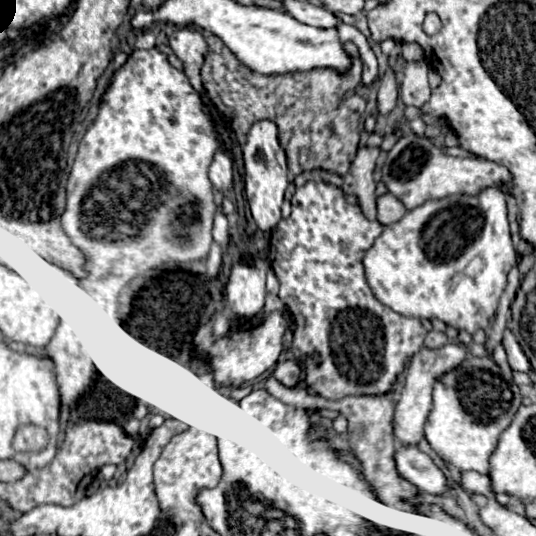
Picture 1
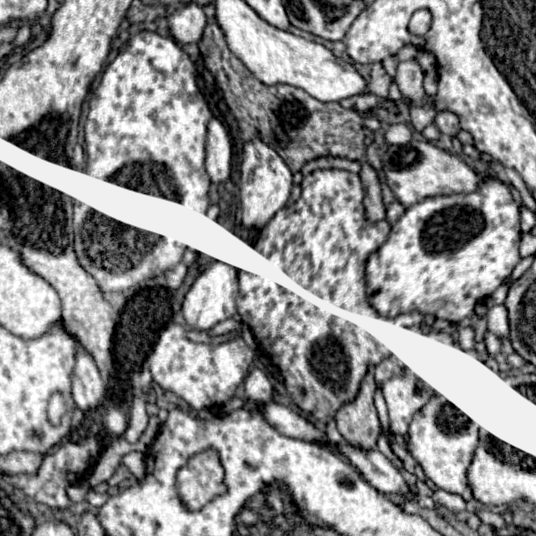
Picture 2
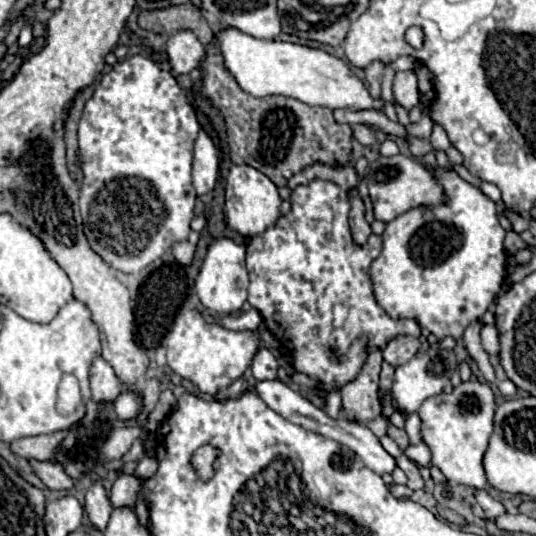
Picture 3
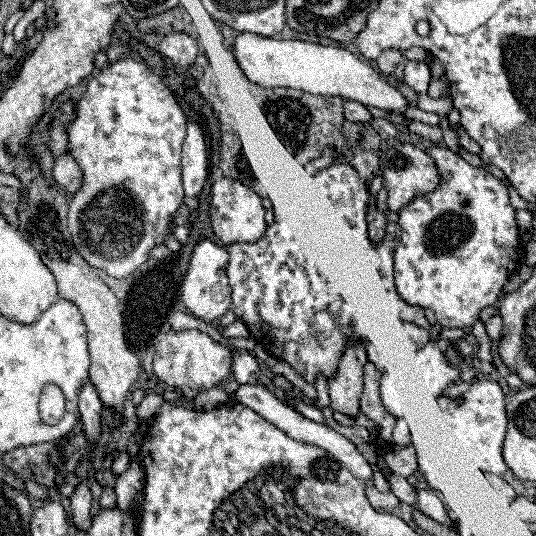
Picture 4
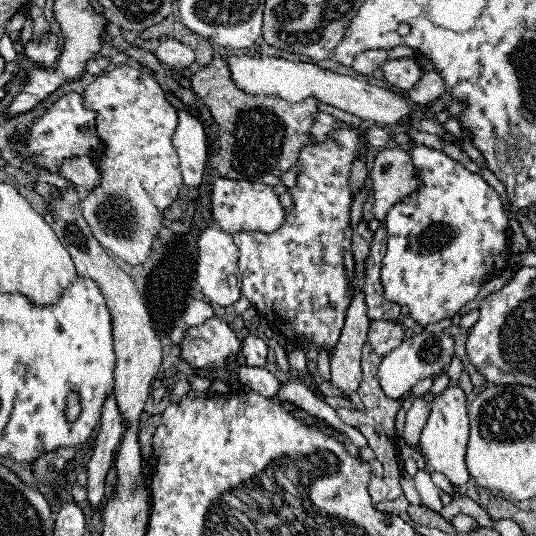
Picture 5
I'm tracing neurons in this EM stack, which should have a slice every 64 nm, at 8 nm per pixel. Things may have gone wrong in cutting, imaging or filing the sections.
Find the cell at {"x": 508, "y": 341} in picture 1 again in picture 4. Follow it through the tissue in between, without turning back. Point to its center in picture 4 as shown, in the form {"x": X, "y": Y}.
{"x": 493, "y": 327}

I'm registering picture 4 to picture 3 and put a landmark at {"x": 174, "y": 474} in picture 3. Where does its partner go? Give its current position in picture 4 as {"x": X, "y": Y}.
{"x": 158, "y": 484}

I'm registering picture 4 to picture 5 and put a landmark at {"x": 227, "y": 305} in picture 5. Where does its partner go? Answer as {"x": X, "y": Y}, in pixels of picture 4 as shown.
{"x": 210, "y": 316}

